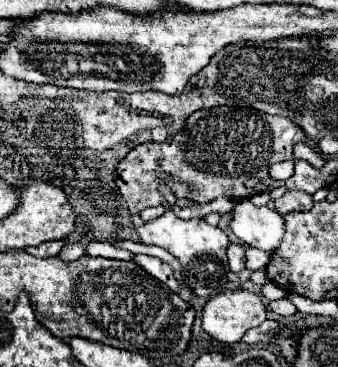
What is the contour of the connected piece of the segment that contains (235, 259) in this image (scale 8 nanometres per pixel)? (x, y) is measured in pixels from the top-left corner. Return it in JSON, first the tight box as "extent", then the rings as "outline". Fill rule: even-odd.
{"extent":[227,243,245,273],"outline":[[[231,243],[227,249],[227,257],[229,257],[229,265],[233,273],[239,273],[245,269],[245,247],[243,245]]]}

